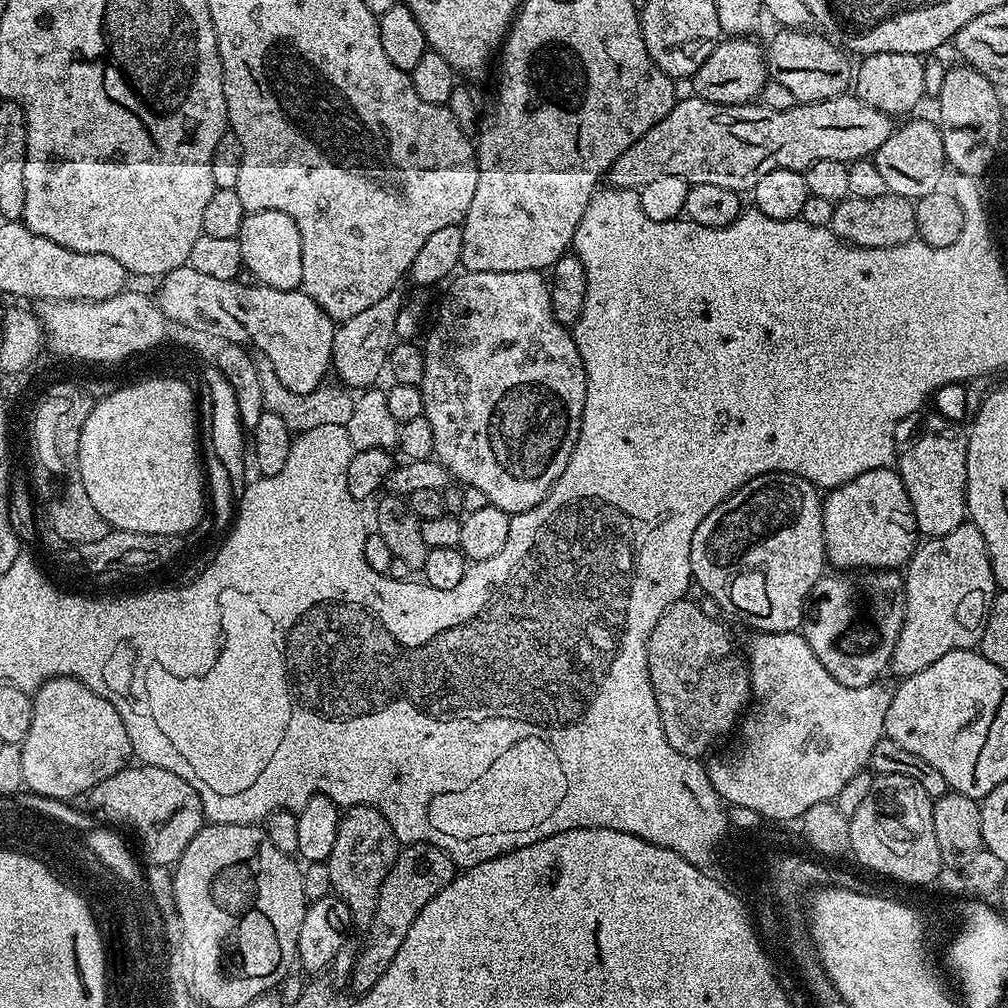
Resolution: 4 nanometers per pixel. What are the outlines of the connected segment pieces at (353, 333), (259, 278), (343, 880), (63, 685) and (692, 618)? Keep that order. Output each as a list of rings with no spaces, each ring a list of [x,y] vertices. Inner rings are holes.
[[[396,285],[390,294],[379,302],[374,302],[367,310],[362,310],[354,317],[341,321],[334,336],[334,345],[331,346],[332,363],[334,372],[340,376],[340,381],[347,389],[358,388],[366,390],[373,387],[381,372],[387,367],[388,355],[396,340],[396,324],[398,314],[403,312],[404,286]]]
[[[262,210],[245,215],[239,237],[242,262],[251,279],[265,288],[297,290],[302,282],[302,238],[294,218],[278,210]]]
[[[369,804],[349,808],[341,815],[338,838],[334,838],[334,850],[330,850],[326,863],[330,870],[332,891],[341,896],[346,906],[350,906],[352,922],[357,929],[367,929],[374,918],[382,882],[386,874],[390,874],[401,847],[390,822],[386,822],[383,814]]]
[[[56,676],[36,689],[32,696],[32,705],[34,719],[30,721],[30,734],[26,734],[23,744],[20,745],[24,788],[29,793],[68,802],[72,800],[71,796],[83,797],[94,786],[98,786],[98,782],[129,767],[133,759],[130,734],[126,734],[126,726],[118,710],[114,710],[114,706],[105,696],[94,694],[94,690],[90,690],[72,676]]]
[[[687,599],[669,604],[648,639],[650,686],[658,702],[662,730],[678,754],[697,758],[707,757],[713,751],[711,748],[731,728],[733,731],[737,727],[742,716],[740,711],[747,706],[748,700],[750,704],[752,696],[752,679],[748,676],[745,657],[736,653],[736,644],[731,634],[718,621],[711,620],[702,608],[699,603]]]

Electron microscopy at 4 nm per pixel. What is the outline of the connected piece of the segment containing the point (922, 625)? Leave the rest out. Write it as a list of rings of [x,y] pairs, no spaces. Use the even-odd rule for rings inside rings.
[[[971,522],[960,524],[950,530],[948,536],[934,536],[925,539],[916,549],[916,553],[906,565],[904,576],[904,621],[898,634],[898,640],[892,654],[891,671],[903,678],[918,674],[918,670],[926,670],[942,654],[950,654],[954,650],[975,649],[984,637],[984,628],[988,624],[988,616],[992,612],[992,603],[997,594],[994,570],[990,570],[990,558],[986,550],[986,542],[976,525]]]

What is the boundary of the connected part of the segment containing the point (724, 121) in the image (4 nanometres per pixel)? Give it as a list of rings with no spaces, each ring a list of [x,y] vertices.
[[[854,94],[835,96],[829,100],[813,100],[797,102],[790,110],[770,110],[759,102],[747,104],[715,104],[706,102],[699,96],[689,95],[689,100],[677,99],[675,106],[634,146],[630,146],[613,162],[606,173],[606,180],[613,188],[635,188],[646,186],[646,182],[654,182],[654,178],[662,178],[662,174],[678,174],[678,178],[686,178],[689,185],[709,184],[710,186],[726,186],[726,190],[747,193],[770,170],[794,170],[803,172],[814,162],[822,162],[822,158],[851,162],[871,157],[890,138],[894,131],[893,117],[882,110],[874,110],[874,106],[866,106]]]

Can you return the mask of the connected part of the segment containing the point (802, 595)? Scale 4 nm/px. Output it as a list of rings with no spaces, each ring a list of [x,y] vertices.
[[[767,472],[750,482],[746,482],[730,498],[726,498],[706,518],[702,518],[702,526],[694,530],[694,542],[690,542],[690,566],[692,567],[692,579],[702,584],[709,601],[713,600],[724,612],[737,616],[744,624],[749,624],[756,632],[794,632],[803,625],[806,615],[806,605],[812,595],[812,587],[820,581],[826,572],[826,557],[824,554],[824,527],[822,526],[822,510],[824,501],[821,489],[811,484],[806,478],[802,478],[793,472]]]

